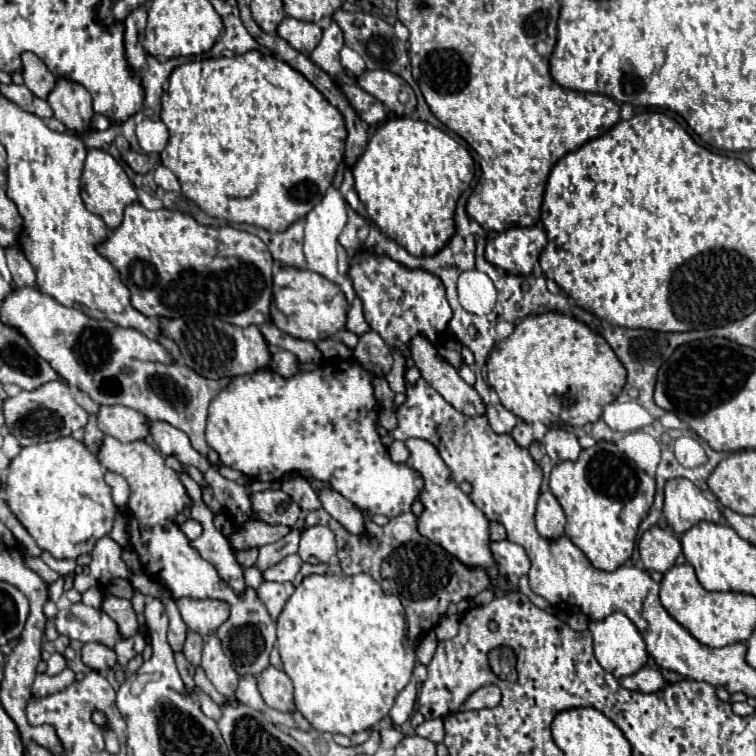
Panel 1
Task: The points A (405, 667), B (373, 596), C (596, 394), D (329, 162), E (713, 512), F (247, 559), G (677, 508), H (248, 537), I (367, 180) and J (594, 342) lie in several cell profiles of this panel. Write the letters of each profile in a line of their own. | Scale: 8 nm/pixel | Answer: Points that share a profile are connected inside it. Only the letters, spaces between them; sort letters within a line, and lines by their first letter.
A B
C J
D
E G
F
H
I

